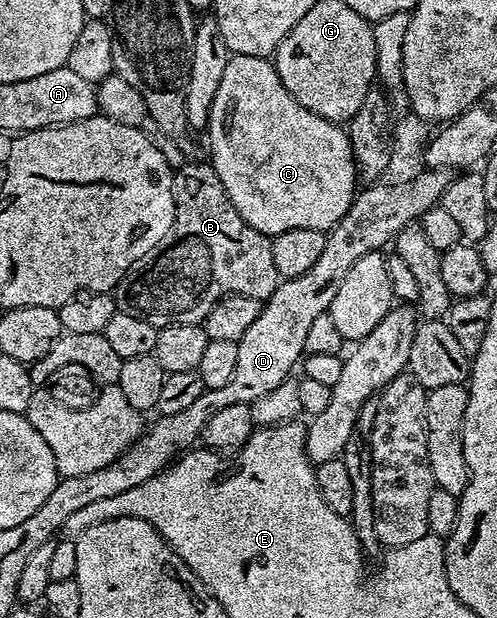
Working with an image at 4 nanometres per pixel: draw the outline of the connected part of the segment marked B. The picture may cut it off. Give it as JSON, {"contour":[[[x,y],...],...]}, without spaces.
{"contour":[[[208,161],[173,170],[173,233],[148,258],[137,263],[112,291],[117,313],[157,327],[200,326],[220,298],[238,294],[264,303],[279,285],[273,243],[246,226],[226,196]]]}

